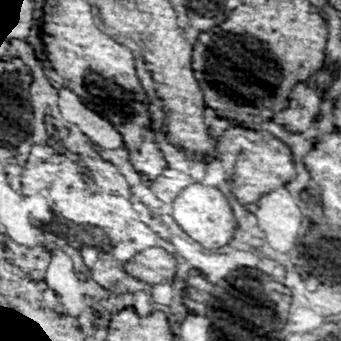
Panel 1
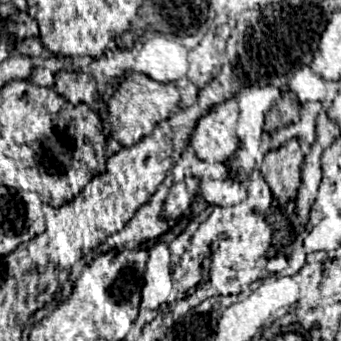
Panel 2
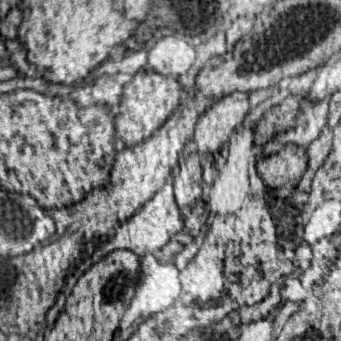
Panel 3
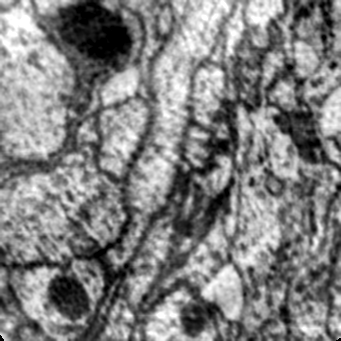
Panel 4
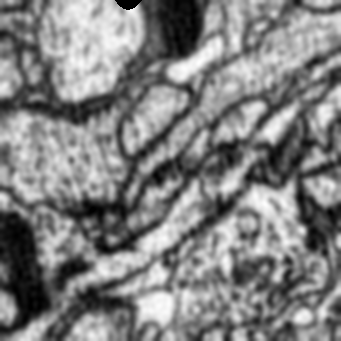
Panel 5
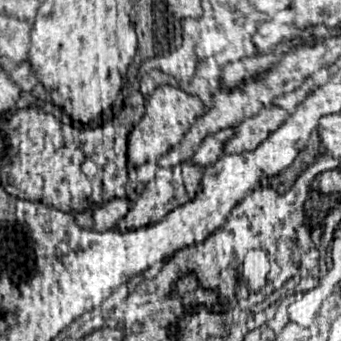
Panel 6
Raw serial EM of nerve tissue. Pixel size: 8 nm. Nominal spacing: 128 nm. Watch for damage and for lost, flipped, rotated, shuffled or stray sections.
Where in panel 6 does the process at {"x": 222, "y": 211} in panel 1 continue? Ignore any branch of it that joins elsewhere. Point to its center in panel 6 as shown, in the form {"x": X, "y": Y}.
{"x": 251, "y": 133}

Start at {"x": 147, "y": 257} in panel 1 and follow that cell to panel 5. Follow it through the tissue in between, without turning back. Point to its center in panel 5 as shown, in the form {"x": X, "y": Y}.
{"x": 328, "y": 191}

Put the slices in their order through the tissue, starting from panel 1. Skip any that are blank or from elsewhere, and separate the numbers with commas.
1, 2, 3, 4, 5, 6

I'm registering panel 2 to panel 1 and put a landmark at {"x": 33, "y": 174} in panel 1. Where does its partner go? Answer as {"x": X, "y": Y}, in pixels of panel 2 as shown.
{"x": 225, "y": 287}

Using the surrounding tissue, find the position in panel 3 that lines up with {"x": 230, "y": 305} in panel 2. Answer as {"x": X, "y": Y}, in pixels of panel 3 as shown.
{"x": 247, "y": 313}

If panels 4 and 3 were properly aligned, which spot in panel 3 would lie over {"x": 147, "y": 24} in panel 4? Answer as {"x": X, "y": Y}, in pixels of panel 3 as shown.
{"x": 236, "y": 20}

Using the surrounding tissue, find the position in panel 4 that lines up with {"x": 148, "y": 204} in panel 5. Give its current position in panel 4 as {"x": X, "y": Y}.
{"x": 166, "y": 212}

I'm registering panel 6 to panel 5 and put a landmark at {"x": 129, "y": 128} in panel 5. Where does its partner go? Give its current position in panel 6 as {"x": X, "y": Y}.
{"x": 135, "y": 131}

